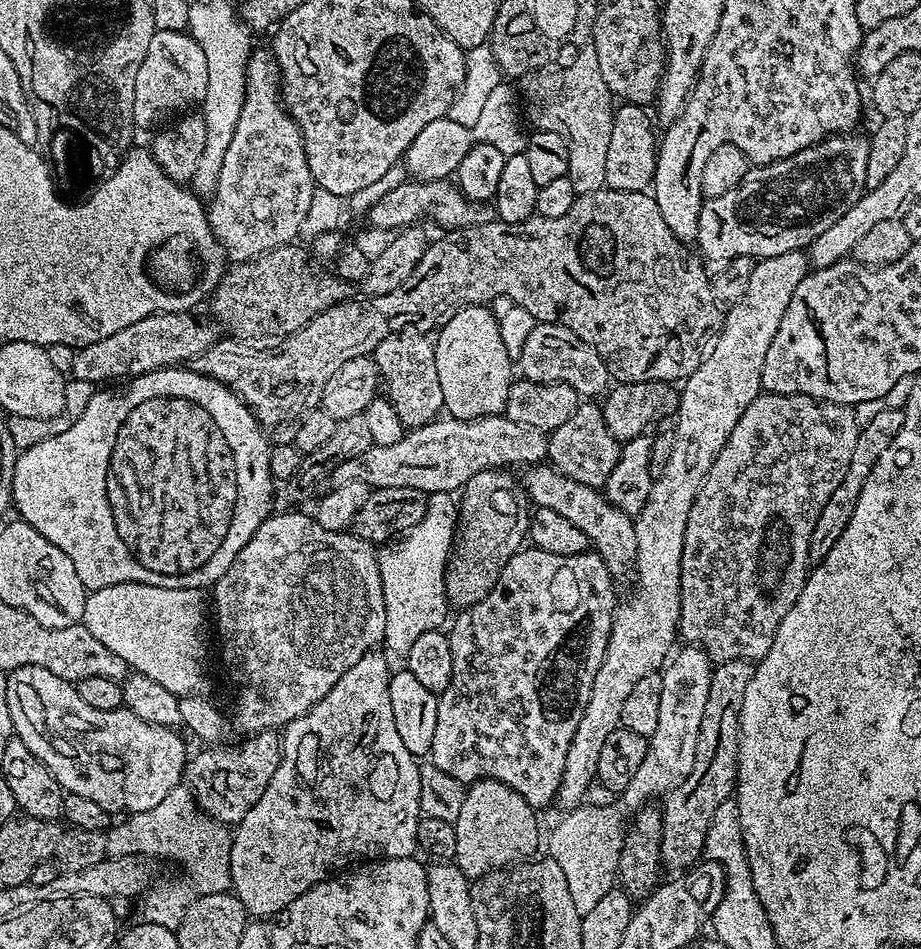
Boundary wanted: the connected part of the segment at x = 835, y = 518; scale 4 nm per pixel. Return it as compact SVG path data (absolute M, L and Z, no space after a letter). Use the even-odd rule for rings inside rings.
M903 409L883 410L868 420L860 431L858 441L854 446L853 457L850 466L847 468L846 476L838 486L838 490L830 496L830 501L826 502L822 514L815 522L814 533L811 534L810 550L808 551L808 561L811 565L820 564L825 560L826 554L834 546L834 542L846 528L850 520L850 515L854 512L854 506L857 505L858 495L861 493L862 486L865 485L866 478L873 472L874 464L882 456L886 446L893 441L894 435L902 428L905 422Z

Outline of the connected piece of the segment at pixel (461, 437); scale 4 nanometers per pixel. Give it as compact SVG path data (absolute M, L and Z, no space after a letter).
M503 414L481 416L478 420L437 418L420 428L405 431L394 446L373 444L362 454L335 465L331 483L366 482L369 489L413 488L425 494L459 493L474 474L487 468L511 469L511 464L543 465L548 460L549 433L543 428L514 422Z

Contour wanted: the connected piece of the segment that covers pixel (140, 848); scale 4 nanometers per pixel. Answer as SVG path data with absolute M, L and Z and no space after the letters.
M181 786L170 790L170 794L166 794L166 798L162 798L162 802L158 802L158 806L154 806L150 810L131 813L127 818L121 820L124 821L116 829L113 827L107 833L108 856L138 856L141 858L157 856L160 860L173 860L174 863L181 864L184 867L184 880L176 880L173 884L164 884L161 888L152 886L143 893L143 919L147 923L166 926L175 930L182 922L183 912L194 902L196 897L227 892L231 889L230 846L232 845L232 832L225 825L206 815L205 812L201 812L187 787Z

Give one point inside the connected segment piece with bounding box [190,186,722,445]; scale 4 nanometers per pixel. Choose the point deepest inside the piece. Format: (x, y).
(648, 315)

